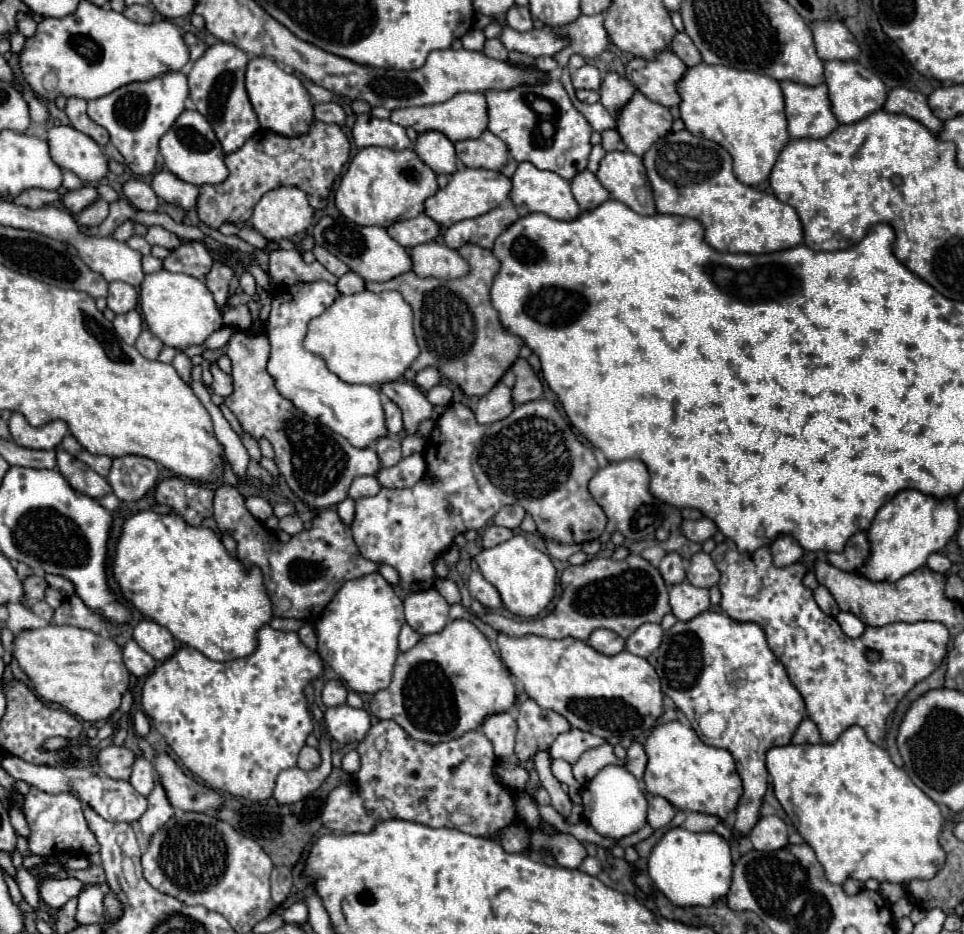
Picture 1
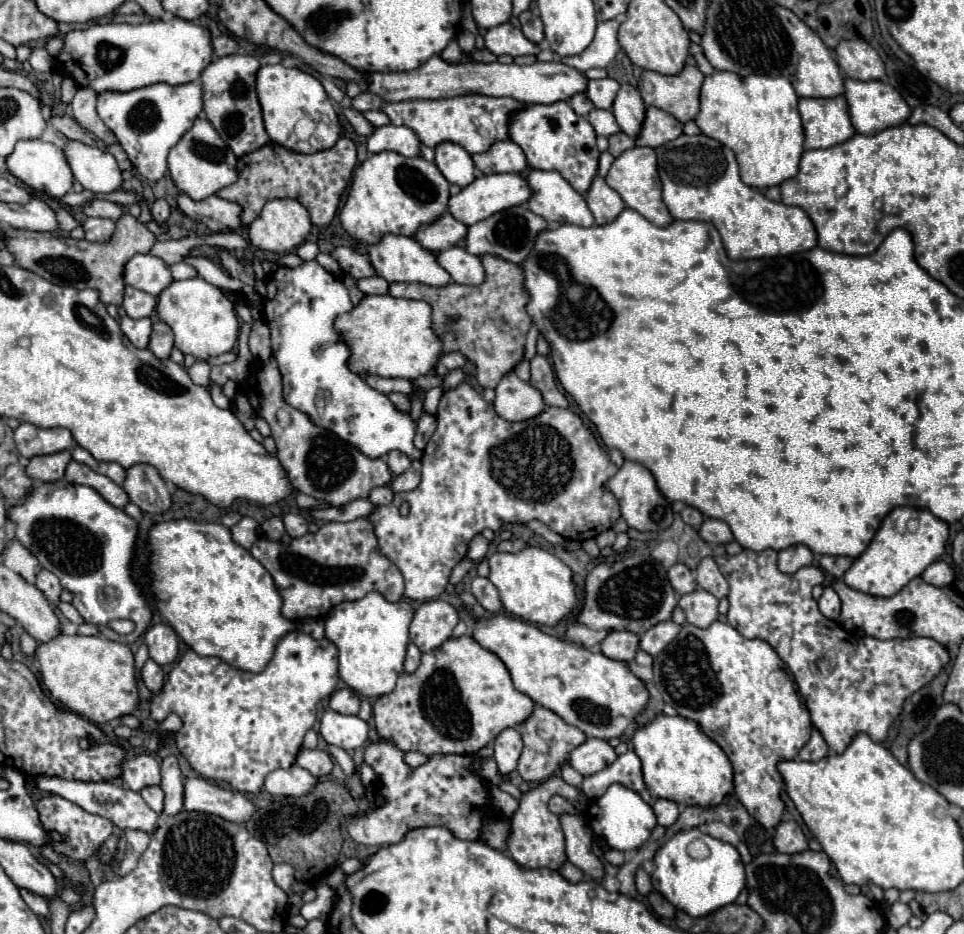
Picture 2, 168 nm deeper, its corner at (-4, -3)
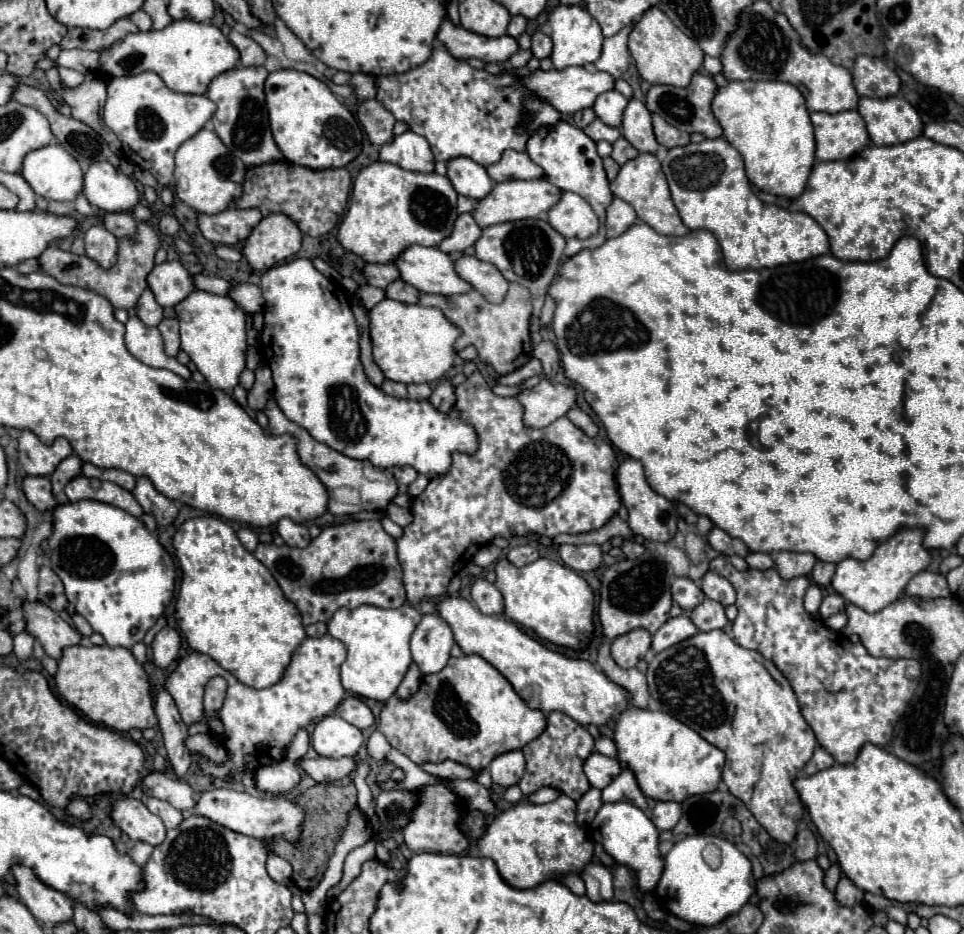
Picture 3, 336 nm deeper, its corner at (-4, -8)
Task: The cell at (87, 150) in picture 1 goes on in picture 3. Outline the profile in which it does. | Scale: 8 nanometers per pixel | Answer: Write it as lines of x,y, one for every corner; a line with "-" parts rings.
93,163
85,173
85,197
105,213
133,211
139,203
139,191
127,175
119,173
111,163

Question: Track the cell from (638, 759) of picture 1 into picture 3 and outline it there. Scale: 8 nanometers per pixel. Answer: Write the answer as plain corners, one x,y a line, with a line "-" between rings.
623,769
613,781
611,785
607,785
603,791
603,803
617,803
617,801
631,801
633,805
637,805
639,809
647,809
647,799
641,793
633,773
629,769

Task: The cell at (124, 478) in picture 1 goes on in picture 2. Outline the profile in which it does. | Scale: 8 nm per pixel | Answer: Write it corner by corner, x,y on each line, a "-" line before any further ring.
133,464
127,470
125,482
121,484
129,496
129,502
137,504
143,512
165,512
171,506
165,480
159,470
149,464

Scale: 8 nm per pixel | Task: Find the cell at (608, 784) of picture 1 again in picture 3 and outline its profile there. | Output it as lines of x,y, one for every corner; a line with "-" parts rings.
605,803
591,823
593,841
601,843
603,849
615,859
615,863
629,867
637,877
637,889
641,893
653,891
663,873
663,857
659,853
659,831
651,819
633,803

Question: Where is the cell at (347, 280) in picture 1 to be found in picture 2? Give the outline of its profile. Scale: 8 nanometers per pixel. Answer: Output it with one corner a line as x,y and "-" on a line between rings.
369,276
369,278
361,278
358,280
357,288
359,288
365,296
369,296
369,294
387,294
389,284
387,284
383,278
379,278
379,276

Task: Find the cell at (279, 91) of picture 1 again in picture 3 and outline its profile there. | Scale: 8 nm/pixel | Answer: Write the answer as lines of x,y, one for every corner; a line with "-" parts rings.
281,69
269,73
265,95
273,139
289,163
309,169
339,169
361,153
361,125
323,81
301,71

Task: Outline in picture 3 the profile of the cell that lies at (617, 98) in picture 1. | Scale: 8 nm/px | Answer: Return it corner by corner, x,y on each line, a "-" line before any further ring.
631,99
625,115
623,115
623,125
621,125
623,137
639,151
639,153
657,153
659,151
659,143
655,139
653,127
651,127
651,113
647,111
647,107
637,101

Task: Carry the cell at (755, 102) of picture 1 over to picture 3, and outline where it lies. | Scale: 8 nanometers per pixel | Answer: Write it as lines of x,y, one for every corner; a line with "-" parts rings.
731,81
719,87
711,109
723,127
723,137
741,153
751,183
771,195
797,199
809,169
815,165
815,135
805,97
783,81

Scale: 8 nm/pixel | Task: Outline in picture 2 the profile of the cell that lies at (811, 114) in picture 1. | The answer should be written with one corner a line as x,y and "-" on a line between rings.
843,96
799,98
799,114
803,120
805,150
831,148
855,134

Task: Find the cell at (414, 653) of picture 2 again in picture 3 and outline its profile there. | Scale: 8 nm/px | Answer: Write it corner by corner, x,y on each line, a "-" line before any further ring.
413,663
413,665
409,667
409,671
407,671
407,675
405,675
405,679
403,679
403,683
399,685
399,689
397,689
395,695
401,697
401,701
405,701
405,697
411,697
413,693
417,693
419,685
421,685
421,673
419,673
417,665

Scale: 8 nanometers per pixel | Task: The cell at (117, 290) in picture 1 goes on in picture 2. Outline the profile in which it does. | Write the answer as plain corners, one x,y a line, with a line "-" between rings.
125,286
125,294
123,294
123,310
127,312
129,318
145,318
145,316
151,316
153,310
155,310
155,304
157,304
157,298
147,294
147,292
141,292
137,288
131,288
131,286

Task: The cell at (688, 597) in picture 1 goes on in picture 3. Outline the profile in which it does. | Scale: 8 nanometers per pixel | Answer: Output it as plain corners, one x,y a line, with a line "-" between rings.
705,599
701,605
697,605
691,611
691,619
697,625
699,631
713,631
713,629
723,629
729,621
725,615
725,607
719,601

